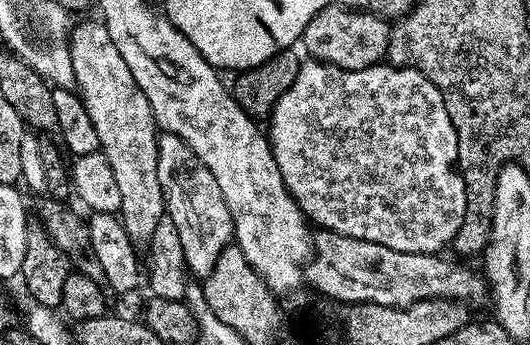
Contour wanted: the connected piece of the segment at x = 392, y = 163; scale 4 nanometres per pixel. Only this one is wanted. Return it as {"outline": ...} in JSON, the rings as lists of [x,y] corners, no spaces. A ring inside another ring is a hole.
{"outline":[[[313,59],[303,60],[296,81],[275,102],[268,123],[270,123],[268,140],[270,150],[274,152],[276,167],[280,167],[280,175],[295,203],[302,208],[302,212],[315,226],[330,229],[333,233],[345,237],[364,239],[368,243],[384,243],[384,247],[392,247],[392,251],[433,254],[442,251],[445,245],[447,248],[460,231],[466,214],[466,178],[456,164],[458,159],[456,131],[452,127],[452,119],[448,119],[448,107],[444,107],[442,92],[420,71],[404,69],[400,65],[389,63],[379,63],[367,69],[341,69]]]}

